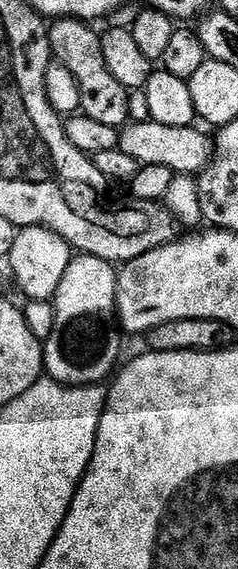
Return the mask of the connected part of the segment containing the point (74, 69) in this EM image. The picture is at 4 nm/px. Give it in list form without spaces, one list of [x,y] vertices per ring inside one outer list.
[[[65,17],[55,20],[48,30],[50,47],[55,64],[66,67],[70,75],[74,77],[74,83],[78,83],[78,95],[80,96],[80,113],[94,119],[97,123],[106,127],[119,130],[129,124],[128,94],[106,67],[106,59],[102,56],[102,43],[100,33],[89,22],[79,21],[77,17]]]

